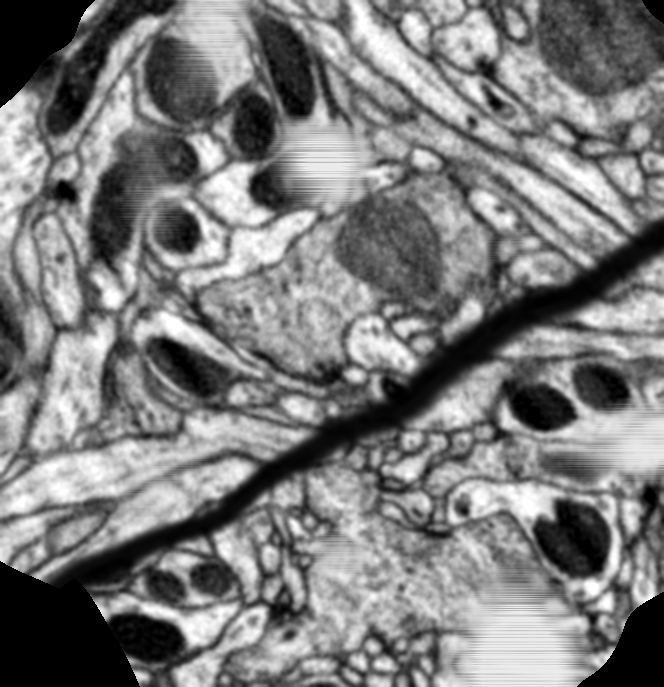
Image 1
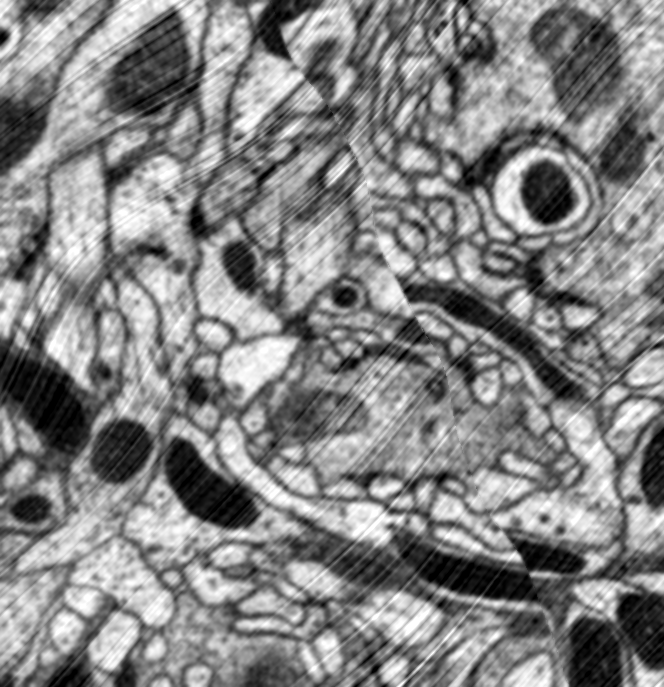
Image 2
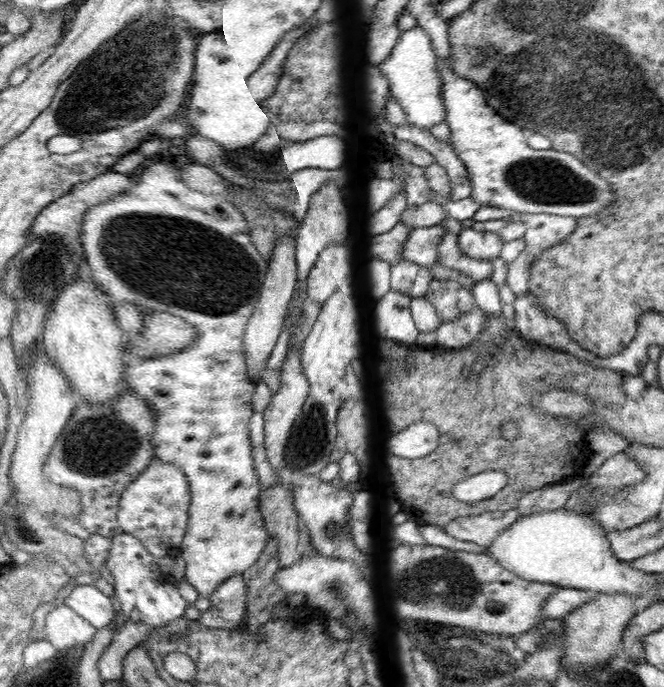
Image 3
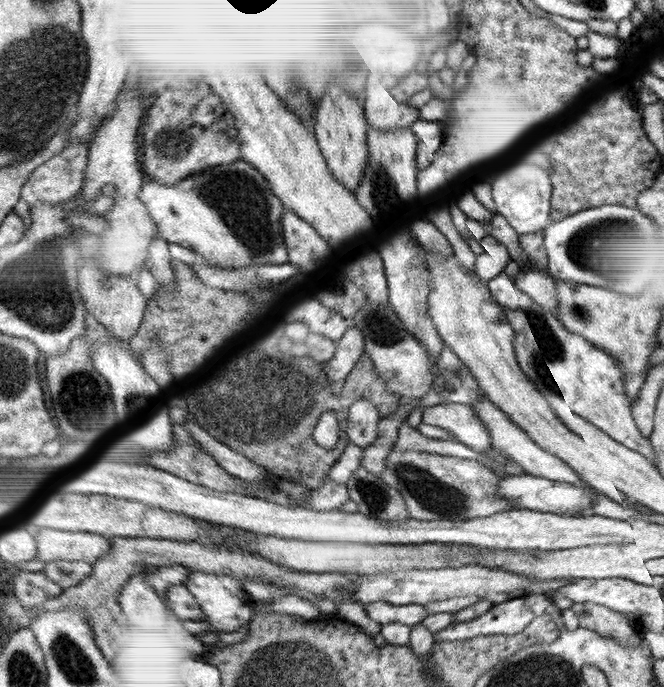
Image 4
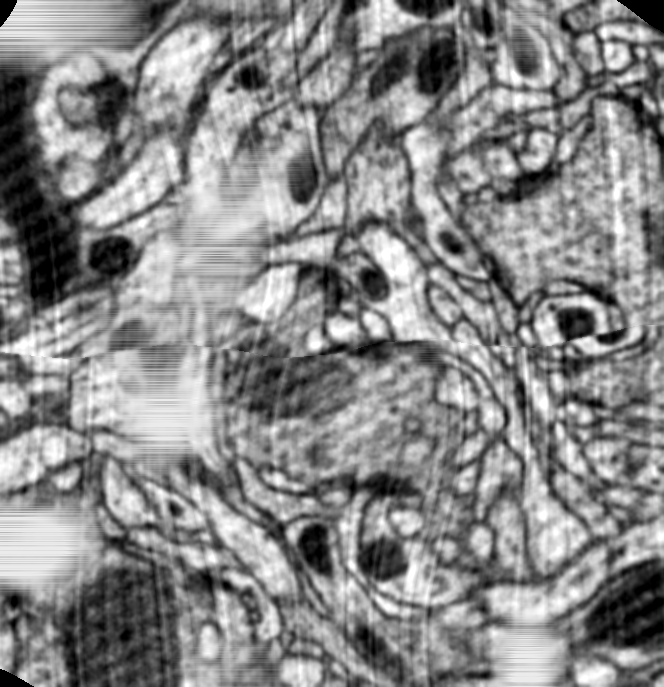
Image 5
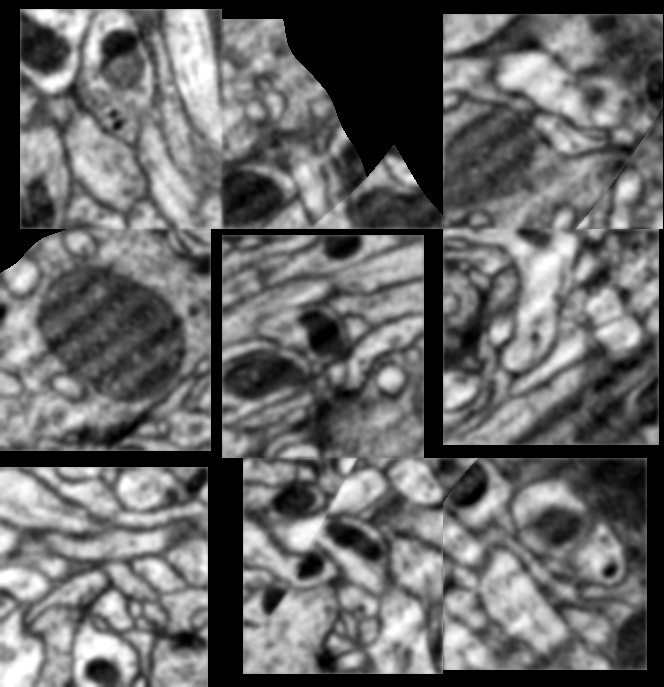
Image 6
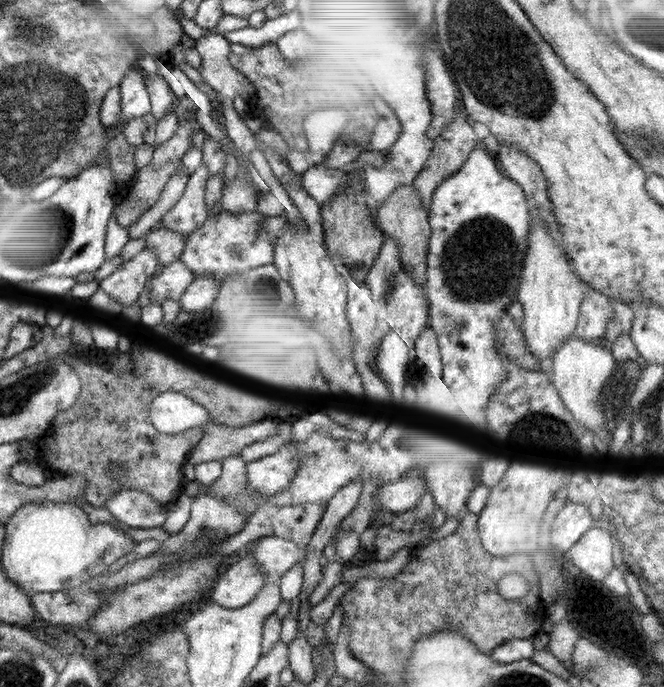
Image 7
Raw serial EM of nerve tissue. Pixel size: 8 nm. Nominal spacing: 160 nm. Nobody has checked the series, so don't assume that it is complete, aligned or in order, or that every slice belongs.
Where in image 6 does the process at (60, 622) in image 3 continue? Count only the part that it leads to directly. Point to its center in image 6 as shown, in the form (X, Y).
(605, 304)

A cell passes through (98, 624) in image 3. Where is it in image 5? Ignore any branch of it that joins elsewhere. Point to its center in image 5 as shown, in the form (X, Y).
(8, 395)

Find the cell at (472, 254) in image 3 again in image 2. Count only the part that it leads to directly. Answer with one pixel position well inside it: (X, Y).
(470, 266)

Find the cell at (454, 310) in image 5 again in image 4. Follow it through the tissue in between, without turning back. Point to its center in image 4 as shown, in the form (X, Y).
(390, 195)

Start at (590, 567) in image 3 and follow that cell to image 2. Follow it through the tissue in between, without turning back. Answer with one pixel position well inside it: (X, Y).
(585, 516)

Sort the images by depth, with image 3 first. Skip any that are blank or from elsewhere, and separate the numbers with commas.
3, 7, 2, 5, 6, 4, 1

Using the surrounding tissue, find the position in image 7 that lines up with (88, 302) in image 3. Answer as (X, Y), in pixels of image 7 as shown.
(535, 320)

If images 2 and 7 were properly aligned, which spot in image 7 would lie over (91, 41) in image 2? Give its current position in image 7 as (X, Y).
(545, 29)

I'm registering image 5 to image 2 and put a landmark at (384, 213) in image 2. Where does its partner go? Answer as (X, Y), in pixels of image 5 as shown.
(428, 273)

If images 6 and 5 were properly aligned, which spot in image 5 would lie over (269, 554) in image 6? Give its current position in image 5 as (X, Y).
(424, 274)

